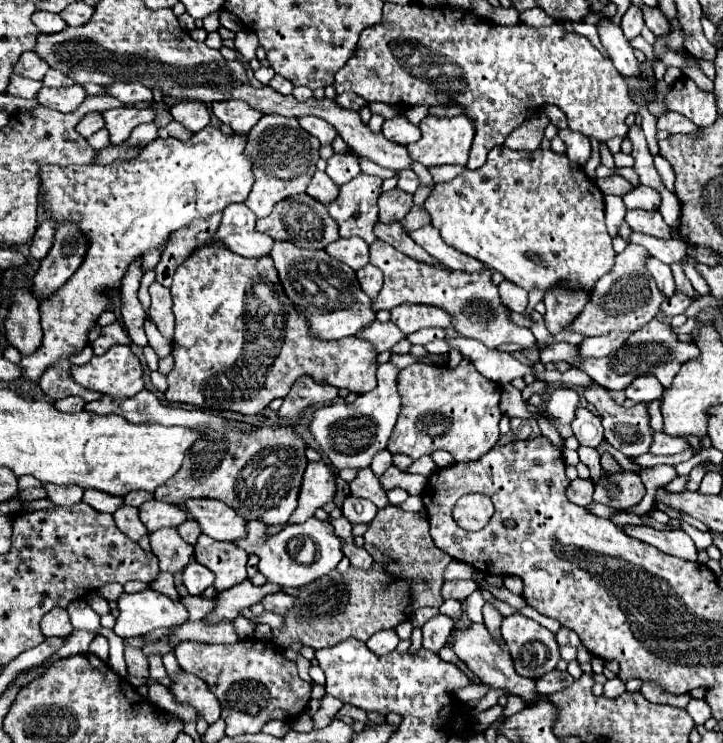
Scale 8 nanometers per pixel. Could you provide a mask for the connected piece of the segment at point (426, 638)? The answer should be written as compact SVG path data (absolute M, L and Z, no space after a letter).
M437 615L431 621L427 621L423 625L423 649L429 649L439 655L439 651L447 643L451 629L453 629L453 621L447 615Z

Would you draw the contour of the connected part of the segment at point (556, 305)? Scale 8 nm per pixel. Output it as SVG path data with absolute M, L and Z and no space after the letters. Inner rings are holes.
M557 285L557 289L549 289L543 299L547 307L545 321L549 333L557 335L561 329L565 329L569 321L581 313L587 299L587 293L569 293L569 289L561 289L561 285Z

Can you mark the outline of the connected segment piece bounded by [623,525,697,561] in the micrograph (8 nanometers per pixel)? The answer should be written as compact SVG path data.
M623 525L623 531L643 543L649 543L661 549L667 555L697 561L697 547L685 531L665 531L663 533L663 531L655 531L649 527L635 527L635 525Z

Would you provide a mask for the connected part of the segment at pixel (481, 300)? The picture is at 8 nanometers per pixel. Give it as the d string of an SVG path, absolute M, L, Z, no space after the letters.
M375 239L369 245L371 251L371 263L379 269L383 269L385 285L379 293L379 297L373 301L373 309L393 309L403 303L415 303L415 305L433 305L443 311L447 311L453 319L453 329L463 335L477 339L485 343L487 347L499 347L503 343L521 343L525 347L533 347L533 333L527 327L519 327L511 323L509 309L503 305L499 297L497 285L491 281L491 269L485 267L477 273L467 271L453 271L447 267L433 267L425 265L421 261L413 261L411 257L399 253L393 245Z

